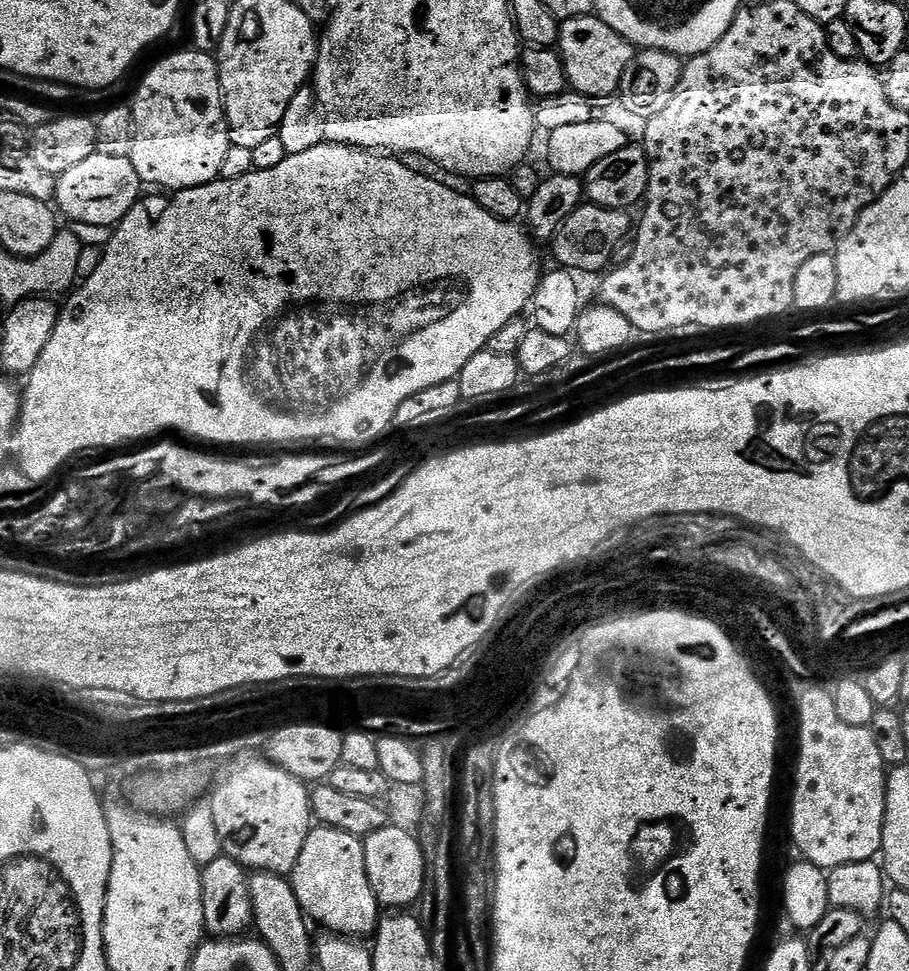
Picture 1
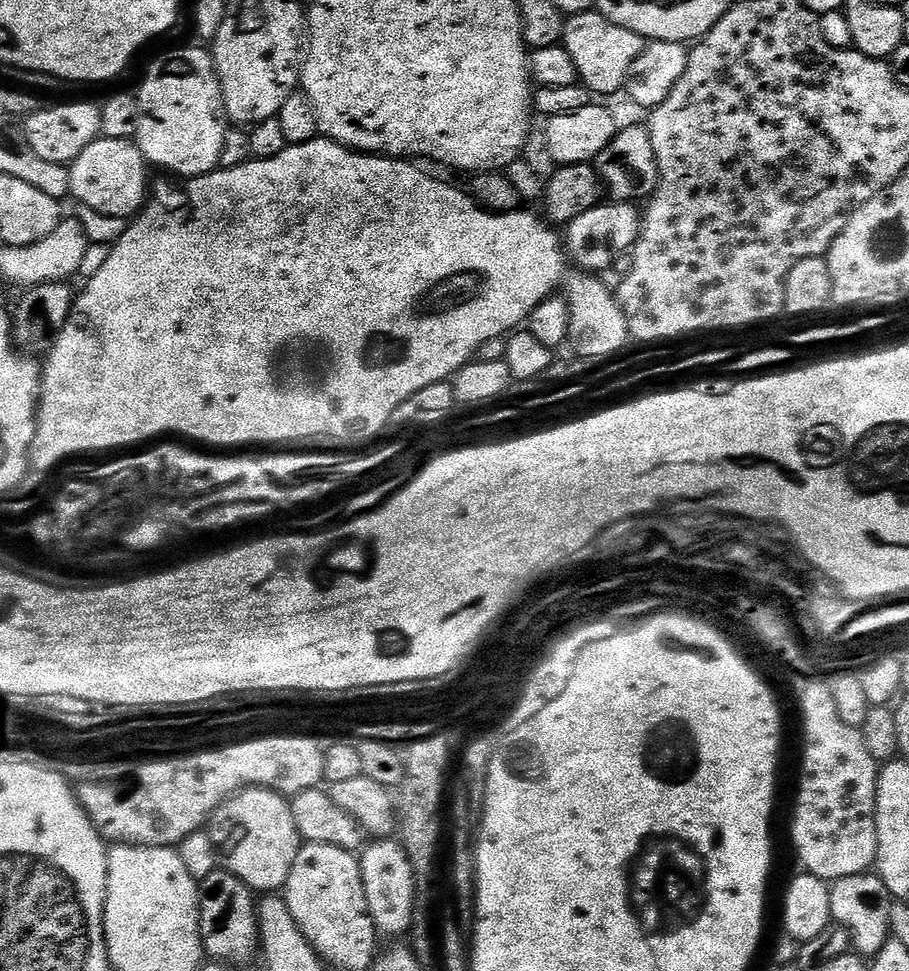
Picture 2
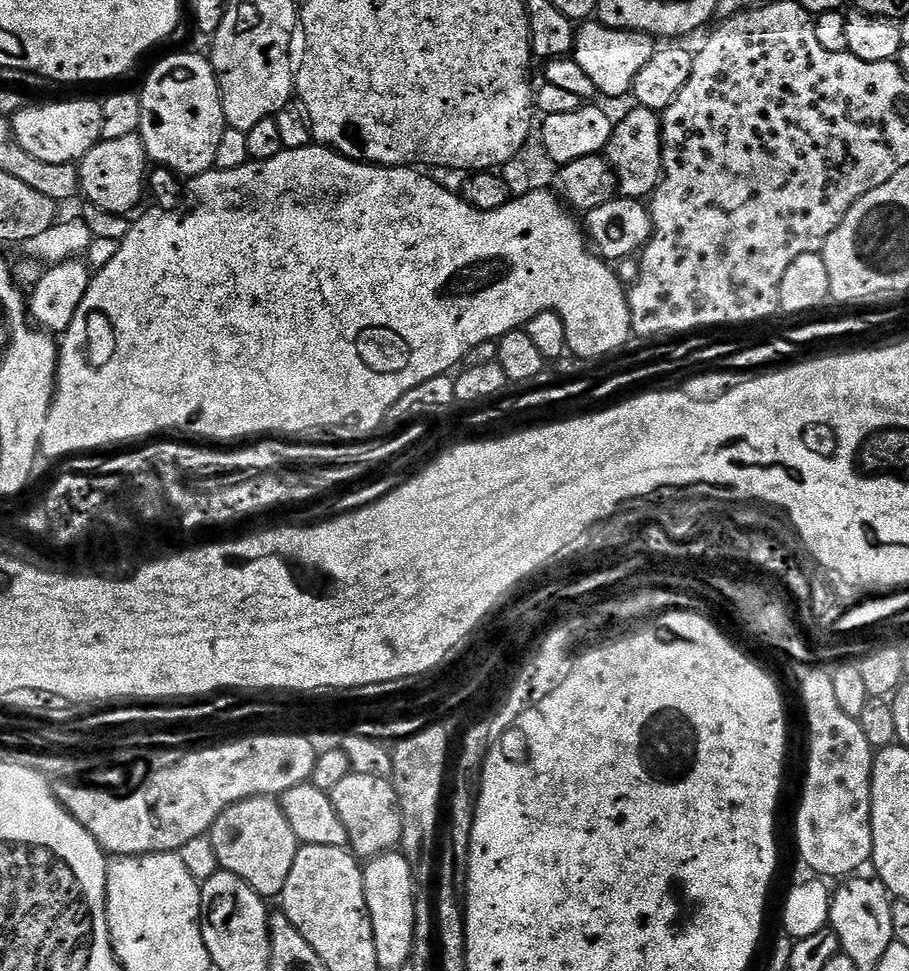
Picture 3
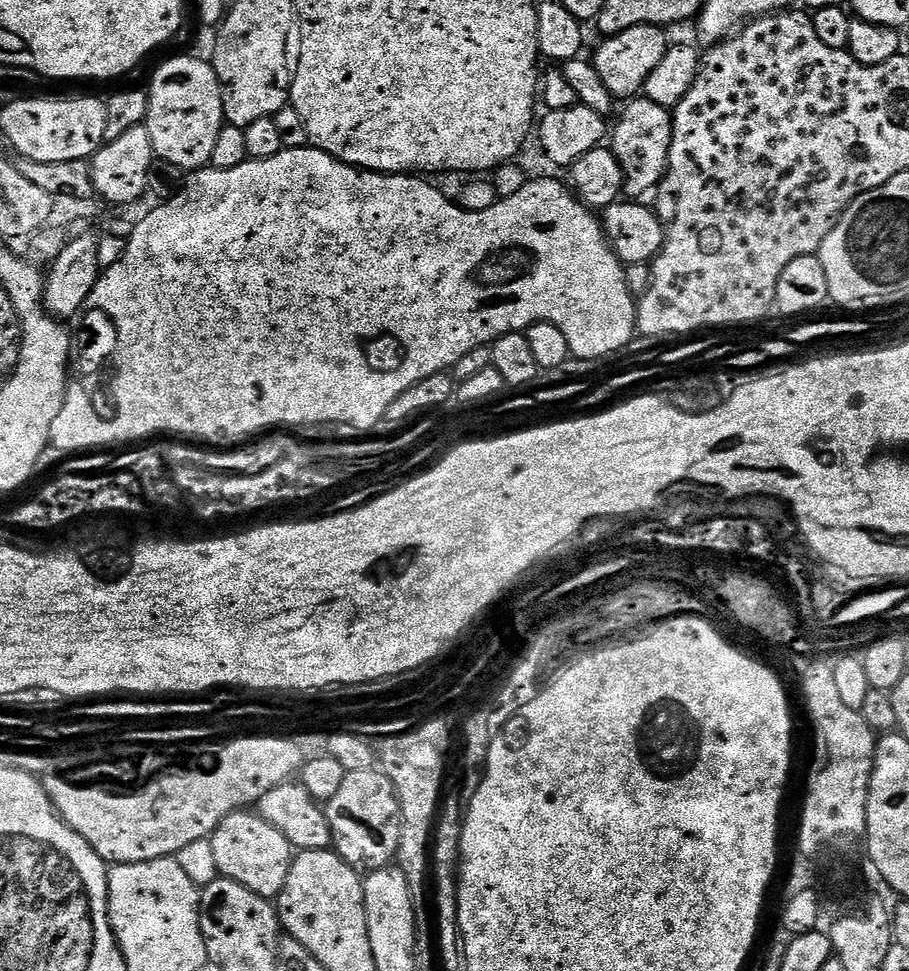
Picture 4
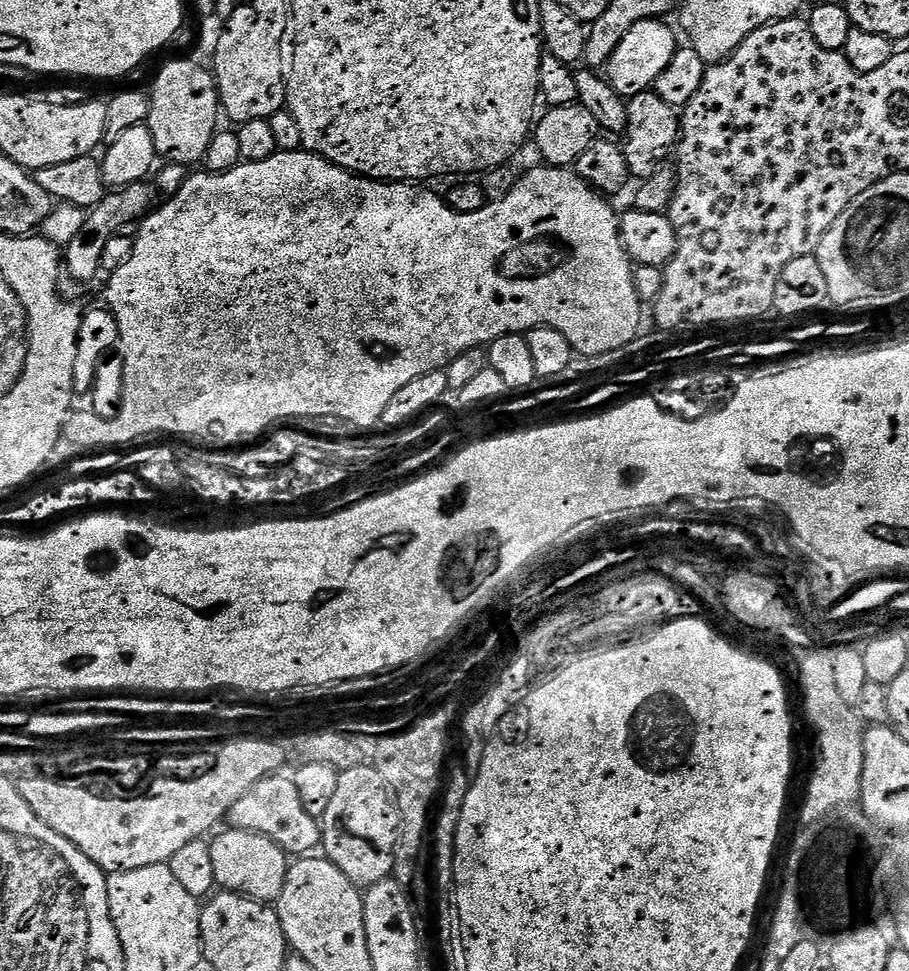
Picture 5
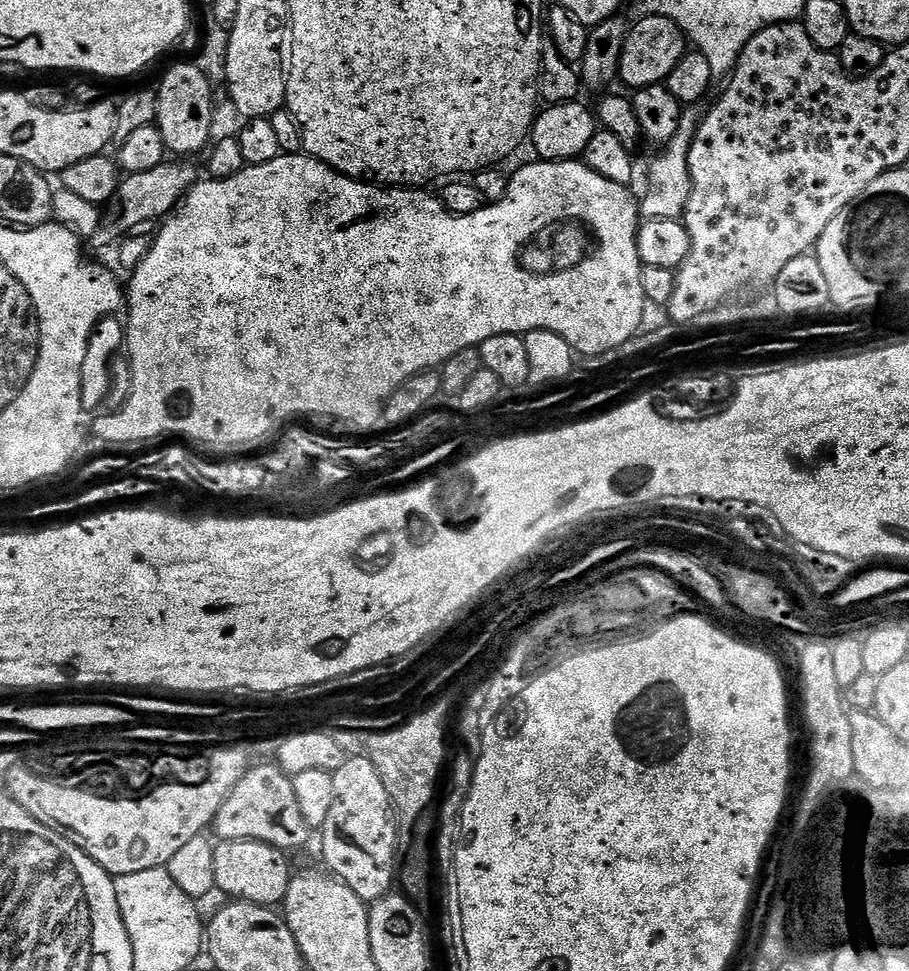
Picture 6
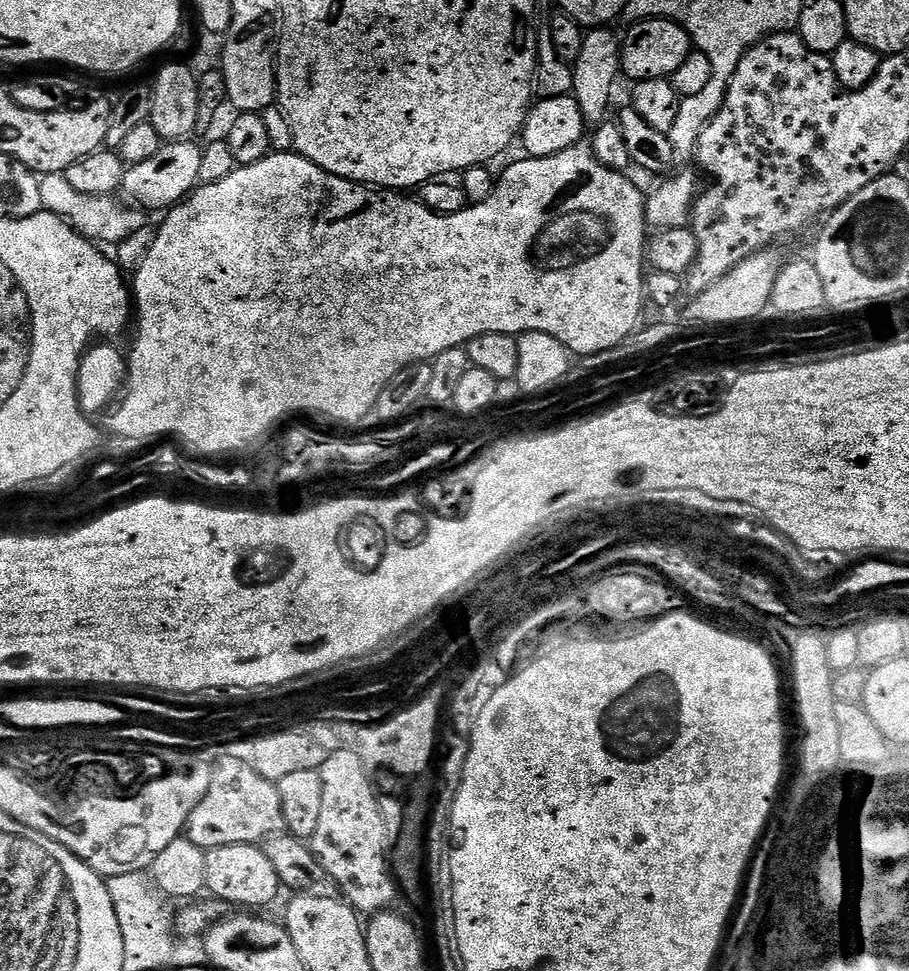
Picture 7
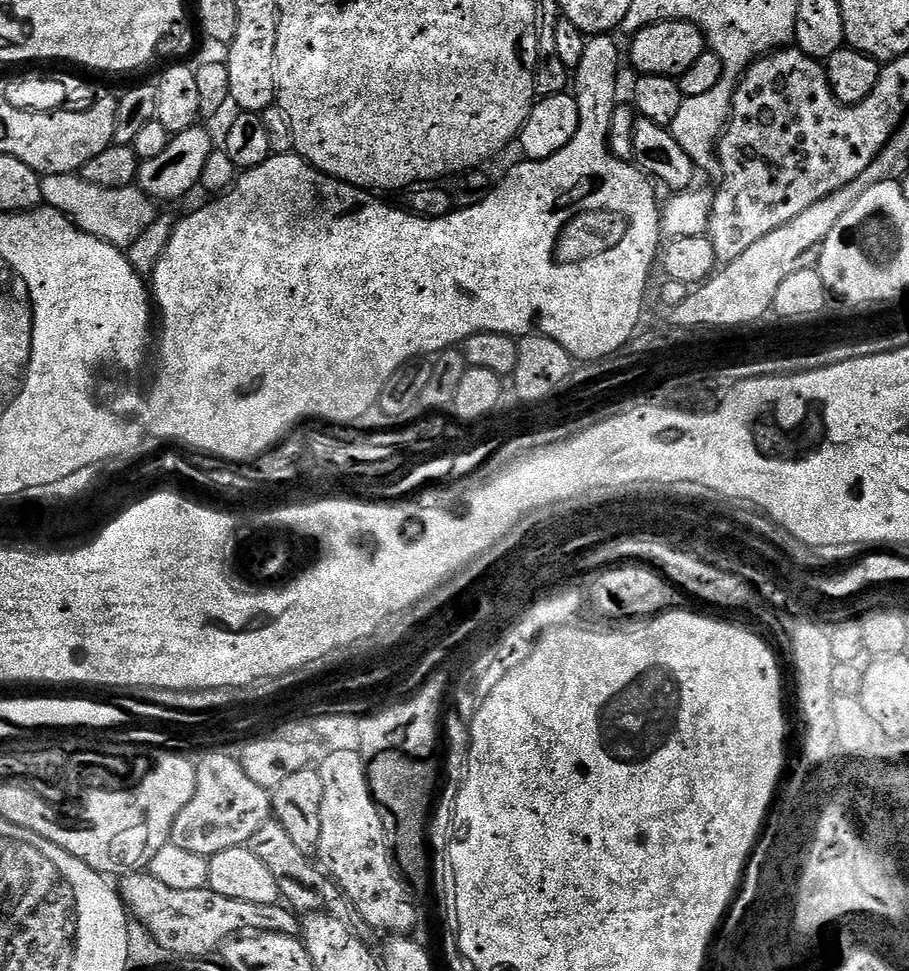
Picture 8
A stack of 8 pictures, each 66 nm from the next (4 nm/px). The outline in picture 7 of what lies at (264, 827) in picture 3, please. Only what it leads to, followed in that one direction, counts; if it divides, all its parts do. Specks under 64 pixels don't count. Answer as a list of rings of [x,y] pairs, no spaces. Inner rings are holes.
[[[235,844],[207,849],[206,889],[225,905],[237,904],[240,910],[264,910],[260,908],[275,902],[276,895],[282,892],[282,885],[278,870],[274,870],[274,862],[266,858],[260,844]]]

